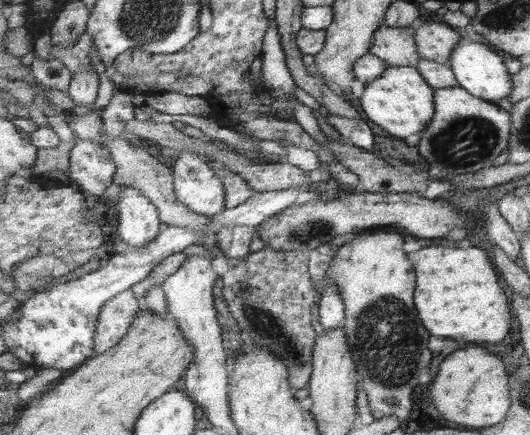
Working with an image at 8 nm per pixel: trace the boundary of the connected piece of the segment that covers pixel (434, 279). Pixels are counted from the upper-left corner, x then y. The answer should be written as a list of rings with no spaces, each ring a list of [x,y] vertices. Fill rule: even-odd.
[[[434,245],[407,255],[417,272],[416,308],[424,326],[434,336],[496,344],[510,334],[513,310],[510,310],[509,294],[502,288],[500,274],[486,250]]]

